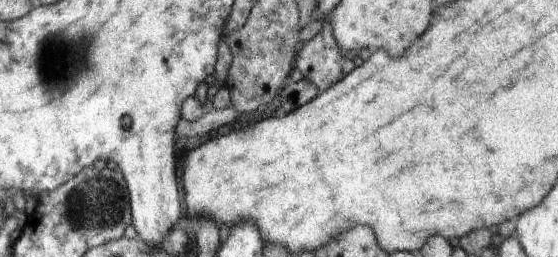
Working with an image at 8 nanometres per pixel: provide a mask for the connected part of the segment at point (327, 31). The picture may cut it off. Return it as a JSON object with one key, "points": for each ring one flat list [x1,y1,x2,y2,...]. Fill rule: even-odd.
{"points":[[326,18,323,31,298,47,294,68,317,86,318,93,325,91,353,71,353,62,343,57,340,48,332,34,330,20]]}

